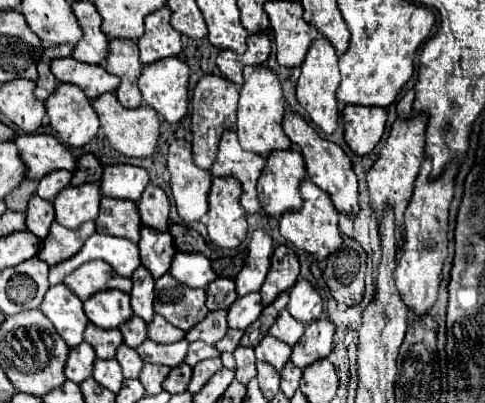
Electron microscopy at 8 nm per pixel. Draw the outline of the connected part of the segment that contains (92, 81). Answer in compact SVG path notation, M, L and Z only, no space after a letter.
M55 58L51 64L51 72L59 82L77 84L83 92L93 100L105 92L115 92L119 86L119 78L109 74L99 64L85 64L77 62L75 58Z

